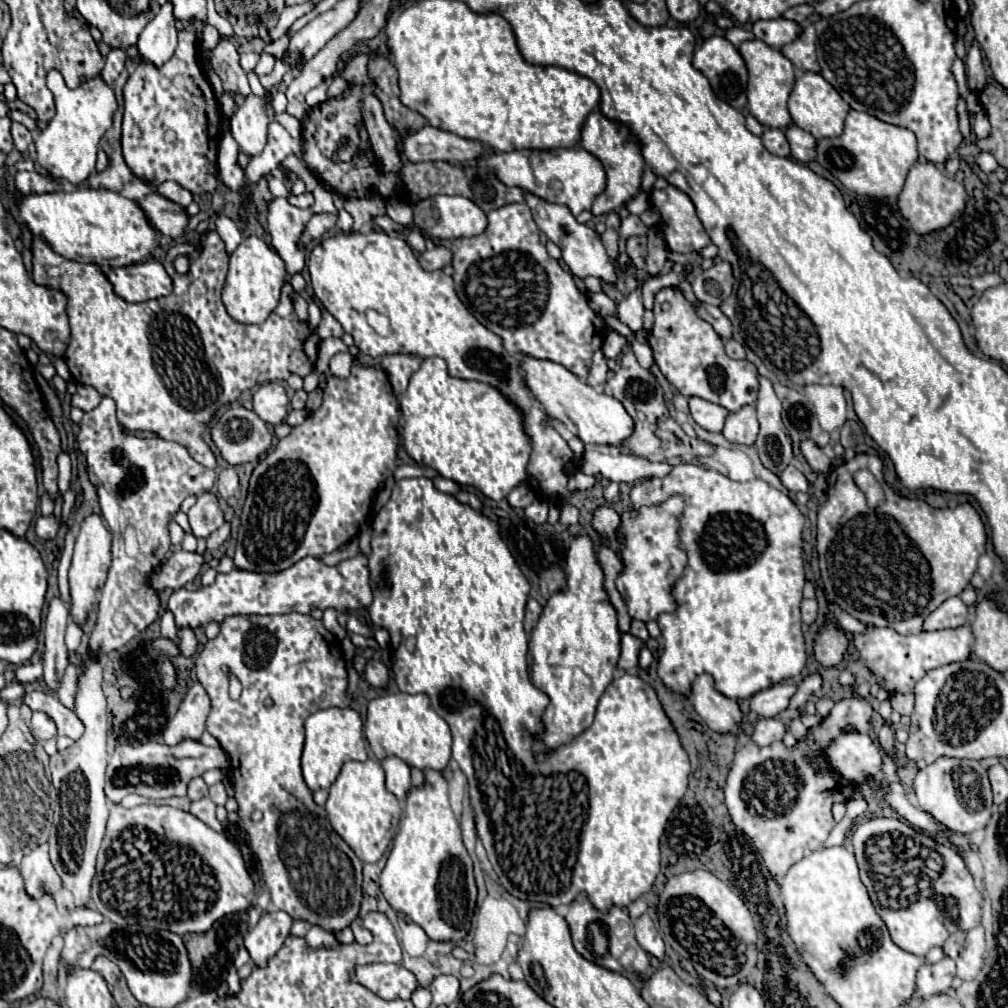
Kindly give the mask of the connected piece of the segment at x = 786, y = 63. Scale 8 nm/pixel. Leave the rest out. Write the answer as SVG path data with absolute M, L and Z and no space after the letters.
M759 39L743 41L739 45L739 53L747 63L747 106L749 113L753 117L757 117L761 125L785 129L791 123L791 115L787 111L787 97L789 97L793 81L795 81L793 63L779 49L773 49L767 43L761 43Z

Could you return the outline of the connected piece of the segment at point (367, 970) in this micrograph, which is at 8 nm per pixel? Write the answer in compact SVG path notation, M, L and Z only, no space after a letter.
M369 963L353 969L353 983L361 983L381 999L409 999L417 987L411 971L393 963Z

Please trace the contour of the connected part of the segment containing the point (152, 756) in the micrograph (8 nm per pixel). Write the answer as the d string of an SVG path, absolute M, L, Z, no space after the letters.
M187 739L175 747L163 743L143 743L143 745L119 745L115 747L107 775L105 775L105 795L111 803L121 803L129 793L137 793L149 799L165 799L173 795L185 795L191 777L203 775L207 769L225 769L229 765L227 753L217 747L205 747L199 741Z

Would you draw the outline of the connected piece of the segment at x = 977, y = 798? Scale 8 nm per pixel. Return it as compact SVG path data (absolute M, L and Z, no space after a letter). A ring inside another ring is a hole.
M939 757L931 765L917 771L913 779L913 789L919 805L927 813L931 813L941 825L945 825L955 833L971 833L989 823L991 805L993 805L991 787L989 787L987 769L983 769L979 761ZM953 775L957 775L957 785L953 781Z

